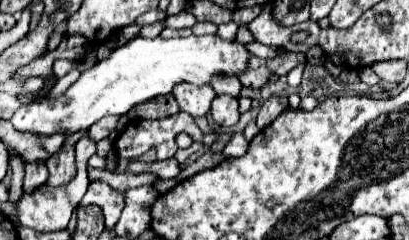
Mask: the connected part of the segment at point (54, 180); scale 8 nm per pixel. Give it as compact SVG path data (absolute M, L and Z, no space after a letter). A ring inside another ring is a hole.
M83 131L67 137L65 149L55 153L55 155L51 155L51 159L47 161L47 169L49 169L47 185L61 187L61 185L67 185L73 179L73 173L77 173L77 167L75 167L75 147L73 145L79 141L81 135L83 135Z

